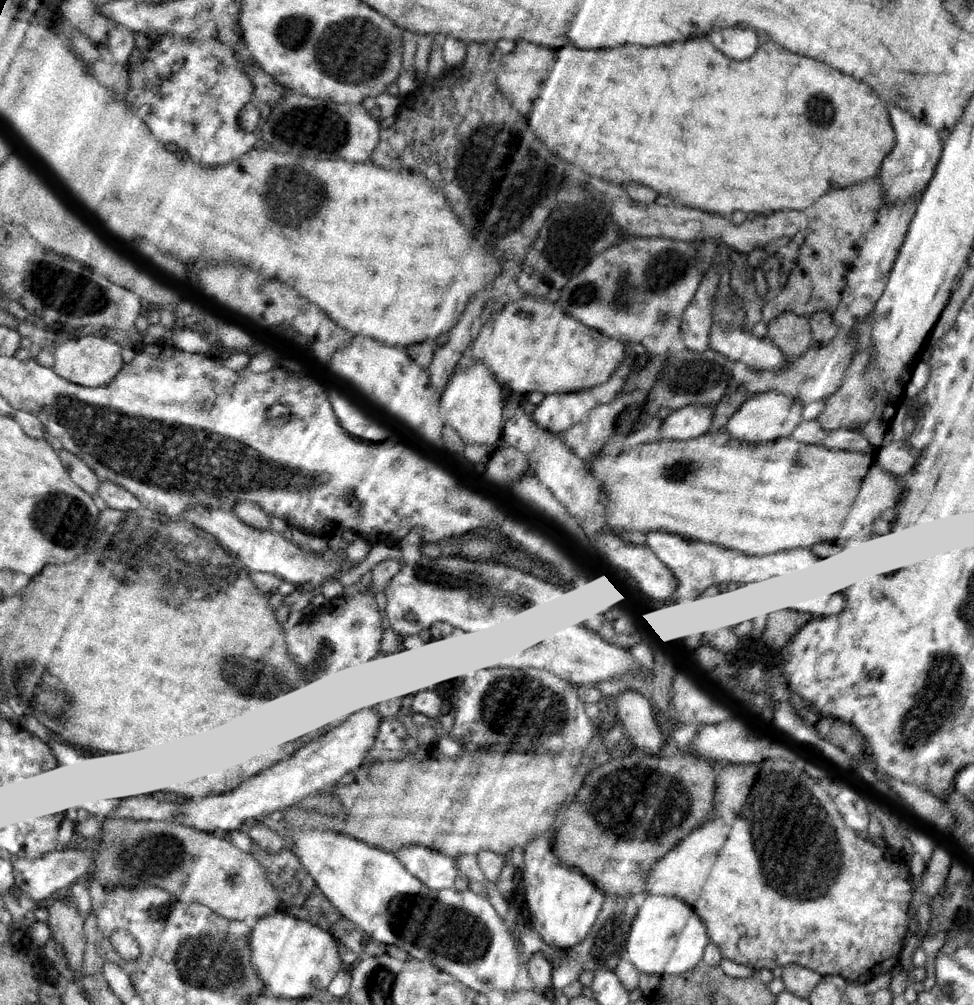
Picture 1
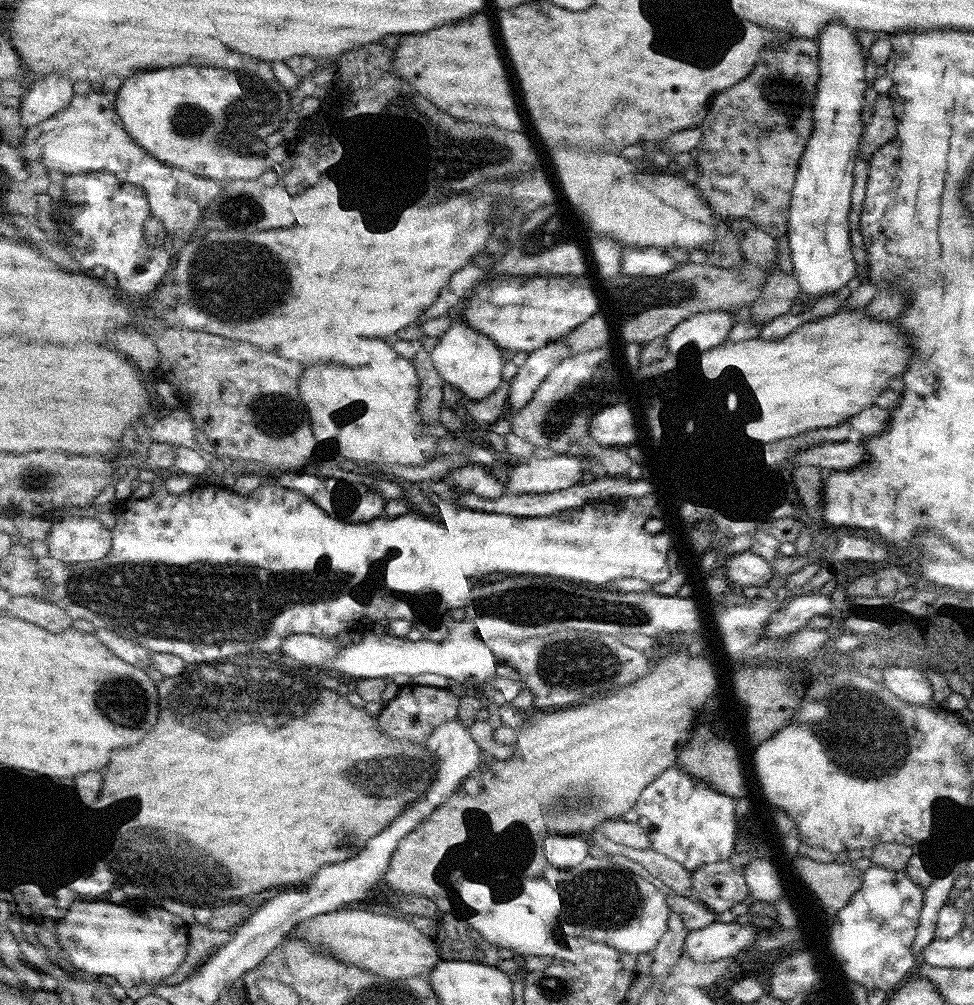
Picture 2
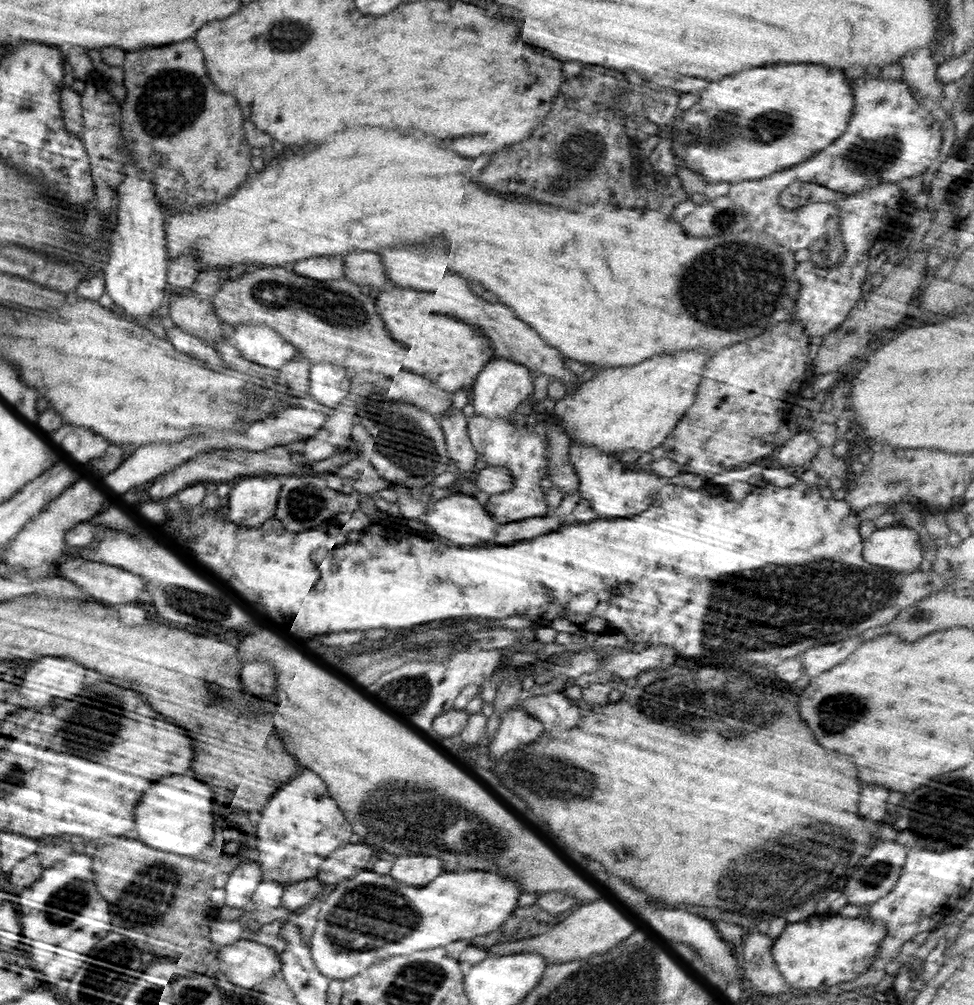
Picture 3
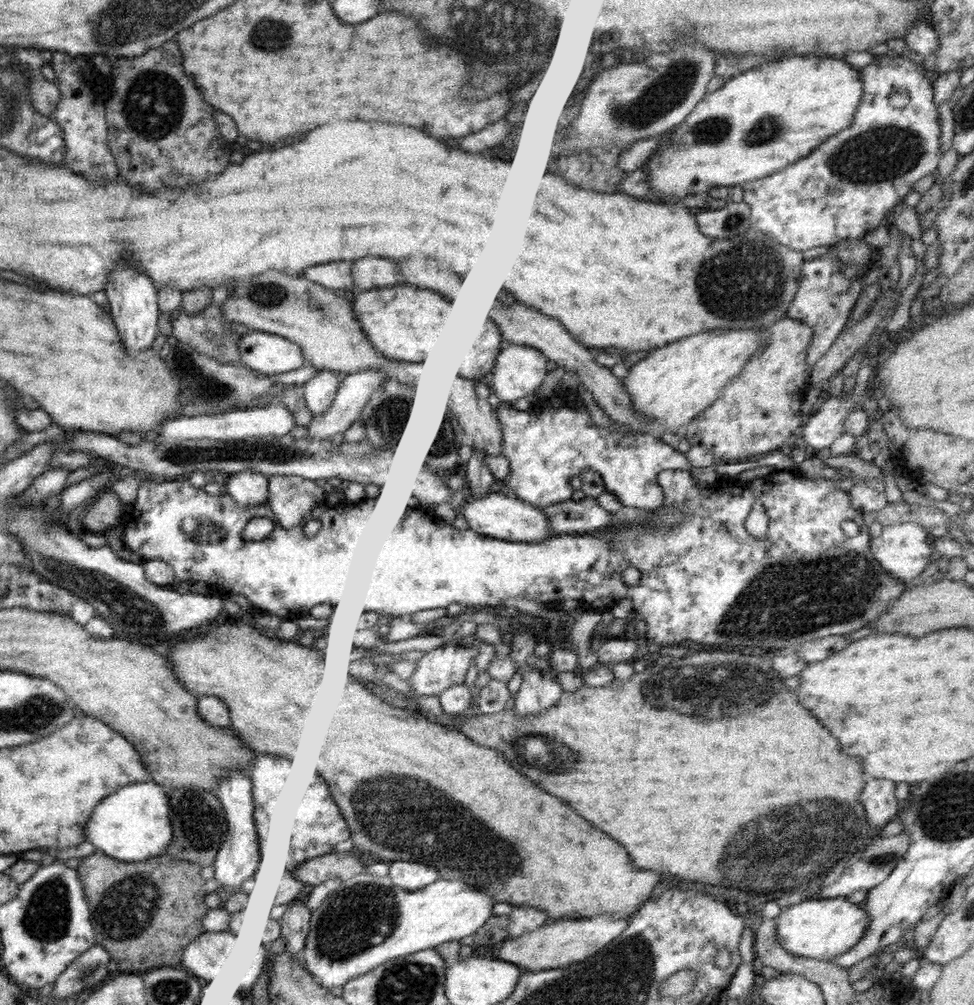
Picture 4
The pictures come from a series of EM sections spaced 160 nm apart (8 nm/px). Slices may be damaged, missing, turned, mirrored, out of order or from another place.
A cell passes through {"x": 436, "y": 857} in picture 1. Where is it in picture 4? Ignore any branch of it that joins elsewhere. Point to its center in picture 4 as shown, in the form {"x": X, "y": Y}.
{"x": 408, "y": 876}

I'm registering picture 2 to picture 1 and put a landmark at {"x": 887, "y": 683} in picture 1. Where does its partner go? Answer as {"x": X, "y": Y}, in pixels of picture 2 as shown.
{"x": 908, "y": 507}

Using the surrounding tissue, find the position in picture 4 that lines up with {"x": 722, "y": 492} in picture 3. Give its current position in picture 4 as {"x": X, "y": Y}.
{"x": 741, "y": 482}

